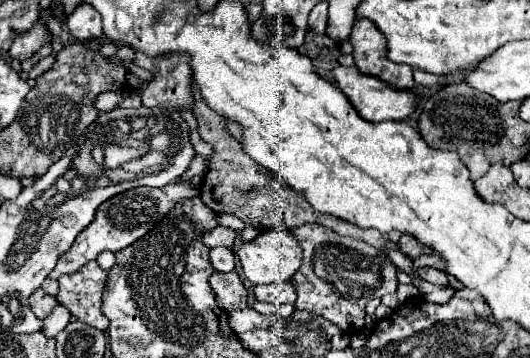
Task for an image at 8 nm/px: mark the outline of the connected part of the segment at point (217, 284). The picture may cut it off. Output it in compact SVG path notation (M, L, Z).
M236 271L230 273L212 273L210 287L218 299L220 309L224 311L236 311L248 307L248 291L244 283L240 281Z

